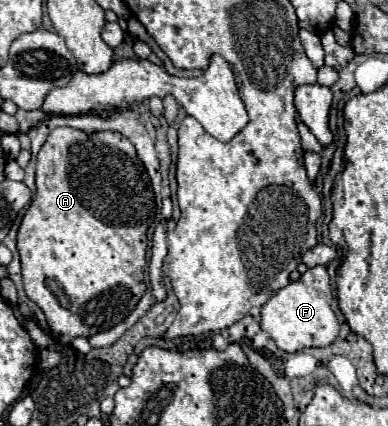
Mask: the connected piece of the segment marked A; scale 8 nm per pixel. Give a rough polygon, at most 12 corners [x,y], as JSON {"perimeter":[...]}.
{"perimeter":[[50,132],[18,230],[56,334],[146,292],[150,176],[118,132]]}

